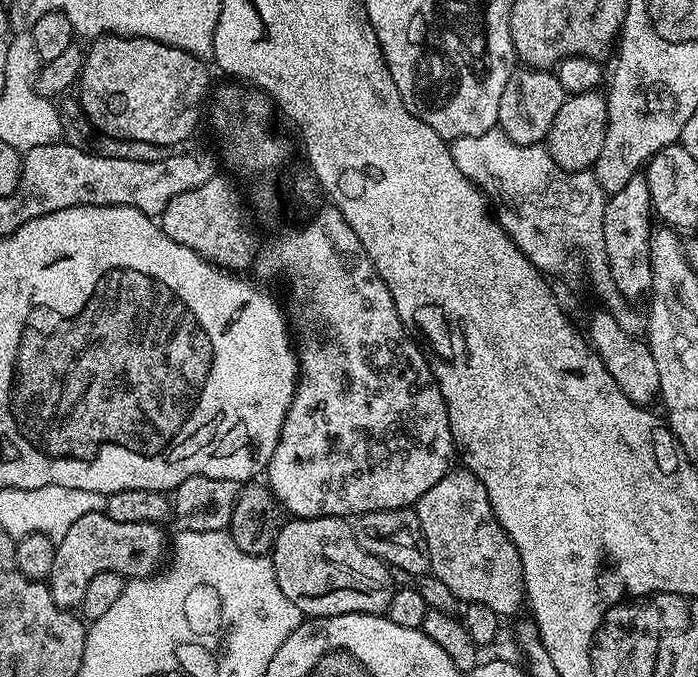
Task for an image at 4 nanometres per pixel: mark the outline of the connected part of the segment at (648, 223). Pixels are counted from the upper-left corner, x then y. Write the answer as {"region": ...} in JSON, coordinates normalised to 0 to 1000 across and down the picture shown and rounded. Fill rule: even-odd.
{"region":[[[914,257],[908,263],[903,263],[903,269],[897,269],[897,275],[891,275],[891,281],[878,284],[870,291],[862,322],[865,374],[871,383],[871,403],[877,406],[877,419],[895,445],[917,443],[921,437],[924,442],[934,430],[934,394],[931,393],[931,352],[937,341],[934,325],[937,326],[937,315],[931,275],[921,258]]]}

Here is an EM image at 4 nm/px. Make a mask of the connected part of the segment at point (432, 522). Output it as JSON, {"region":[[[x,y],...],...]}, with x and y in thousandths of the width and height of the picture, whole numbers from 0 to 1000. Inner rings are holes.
{"region":[[[649,690],[593,747],[599,759],[599,771],[605,777],[605,789],[610,795],[610,806],[616,812],[617,846],[626,851],[652,877],[655,888],[666,894],[689,892],[702,895],[718,913],[734,910],[754,892],[751,879],[751,849],[748,830],[742,824],[742,812],[736,801],[719,783],[713,765],[708,765],[708,753],[702,747],[702,736],[696,730],[696,718],[685,712],[685,706],[670,691]]]}

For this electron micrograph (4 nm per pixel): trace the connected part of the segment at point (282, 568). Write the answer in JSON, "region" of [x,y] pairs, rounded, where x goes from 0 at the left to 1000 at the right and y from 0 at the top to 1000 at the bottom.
{"region":[[[457,762],[433,768],[418,765],[401,774],[401,786],[387,817],[393,836],[393,854],[398,866],[404,866],[404,877],[421,889],[426,905],[441,913],[456,910],[483,910],[484,907],[550,907],[559,895],[559,883],[564,873],[562,846],[536,818],[524,818],[519,806],[513,806],[510,787],[496,775],[490,762]]]}

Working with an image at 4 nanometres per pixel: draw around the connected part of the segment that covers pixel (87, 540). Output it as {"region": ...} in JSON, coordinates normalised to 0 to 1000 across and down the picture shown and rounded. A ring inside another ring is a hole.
{"region":[[[153,755],[123,759],[123,765],[112,765],[100,783],[80,804],[77,836],[66,858],[77,889],[86,898],[113,900],[117,877],[123,877],[123,866],[129,854],[142,845],[165,842],[179,854],[205,854],[225,849],[238,827],[236,781],[226,774],[203,771],[163,771]]]}

